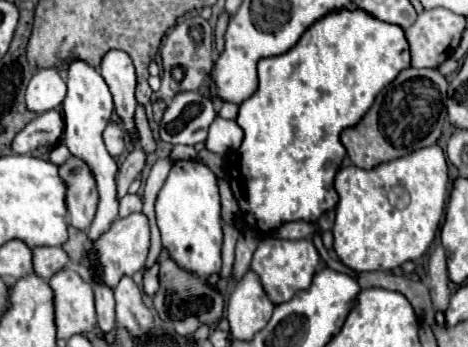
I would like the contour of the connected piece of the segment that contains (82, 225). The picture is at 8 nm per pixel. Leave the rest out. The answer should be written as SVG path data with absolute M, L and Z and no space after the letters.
M69 156L63 164L59 164L59 176L63 184L67 184L67 212L71 226L79 230L87 230L95 218L99 192L95 192L95 176L91 176L91 168L83 164L77 156Z

